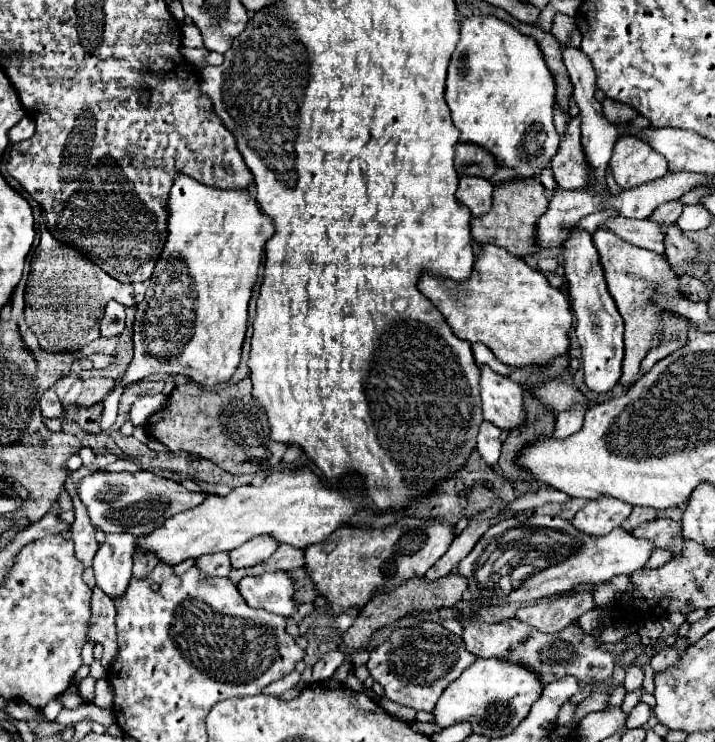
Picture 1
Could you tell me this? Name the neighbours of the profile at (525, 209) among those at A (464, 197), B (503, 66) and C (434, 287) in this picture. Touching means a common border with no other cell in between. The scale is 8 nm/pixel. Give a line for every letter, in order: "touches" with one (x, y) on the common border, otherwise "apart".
A: touches (490, 207)
B: touches (524, 180)
C: touches (504, 248)

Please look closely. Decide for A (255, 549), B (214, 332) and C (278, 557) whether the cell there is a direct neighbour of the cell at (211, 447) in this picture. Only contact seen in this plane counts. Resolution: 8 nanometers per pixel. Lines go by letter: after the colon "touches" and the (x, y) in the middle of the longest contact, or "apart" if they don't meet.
A: apart
B: touches (203, 385)
C: apart

